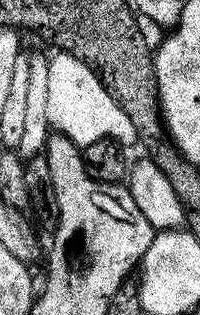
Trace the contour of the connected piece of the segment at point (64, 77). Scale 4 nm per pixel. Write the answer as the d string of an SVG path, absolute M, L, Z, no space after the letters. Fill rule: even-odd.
M55 53L51 55L49 71L49 121L58 134L69 137L78 147L93 145L93 141L114 139L120 145L136 142L133 121L119 107L118 101L103 88L98 75L77 57Z

